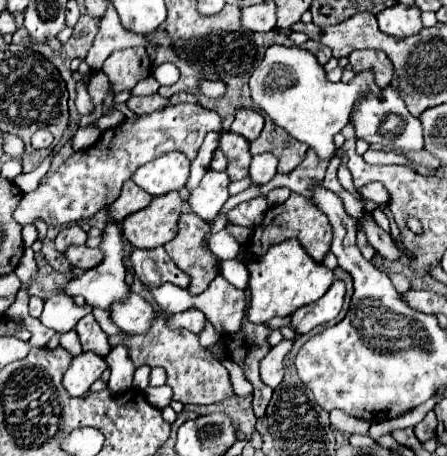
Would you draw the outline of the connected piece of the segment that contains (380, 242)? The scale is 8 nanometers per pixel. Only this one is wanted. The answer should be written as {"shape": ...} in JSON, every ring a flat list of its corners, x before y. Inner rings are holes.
{"shape":[[362,218,362,230,368,238,368,244,380,254,384,256,388,262,398,262,400,260,400,250,396,248,394,240,390,238,388,232,384,232,372,218]]}

